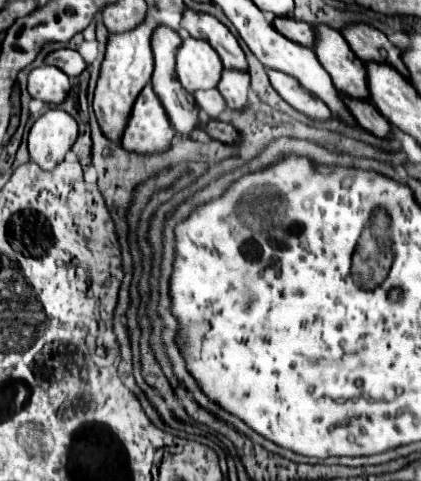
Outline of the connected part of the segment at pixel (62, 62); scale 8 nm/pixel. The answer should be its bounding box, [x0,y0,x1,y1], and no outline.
[47,48,87,76]

